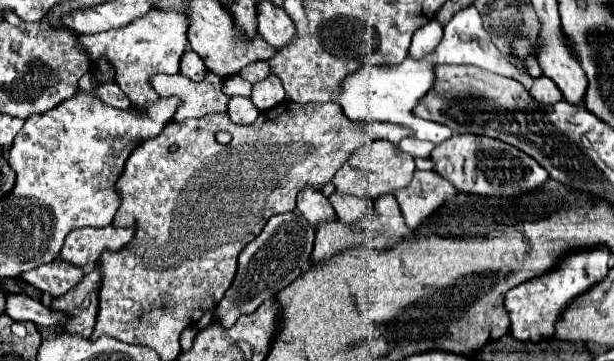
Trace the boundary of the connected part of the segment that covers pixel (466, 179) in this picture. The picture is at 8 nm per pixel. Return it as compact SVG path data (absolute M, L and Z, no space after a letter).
M453 135L431 151L431 159L435 161L435 171L465 193L515 197L541 187L549 179L547 171L517 147L483 135Z

